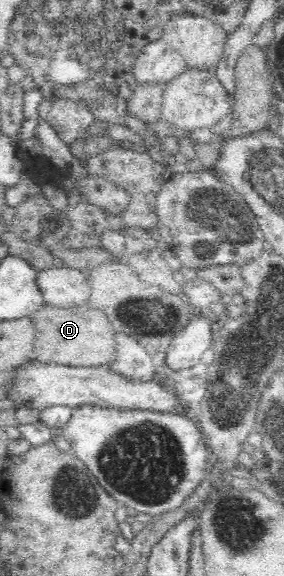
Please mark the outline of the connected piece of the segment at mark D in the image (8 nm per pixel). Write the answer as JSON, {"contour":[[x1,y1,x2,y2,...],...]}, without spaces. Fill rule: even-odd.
{"contour":[[44,304,31,317,36,324,36,331,38,331,33,343,33,352,35,359,39,362,48,363,48,361,52,361,58,365,72,365,72,367,78,367,78,365,80,367,100,367,112,359,112,351,116,349,114,329,110,327,106,315,100,309,96,309,92,305,62,309,62,307]]}

